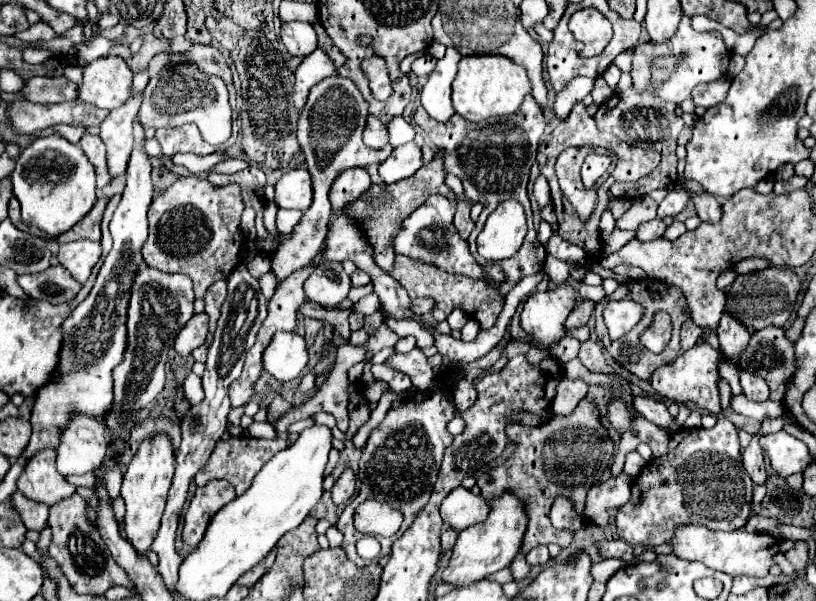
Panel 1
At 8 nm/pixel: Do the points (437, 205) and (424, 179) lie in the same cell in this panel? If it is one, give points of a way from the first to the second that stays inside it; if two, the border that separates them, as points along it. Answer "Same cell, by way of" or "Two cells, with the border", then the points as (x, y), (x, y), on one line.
Two cells, with the border (404, 227), (404, 221), (432, 195), (440, 194), (446, 196), (450, 201), (457, 201)

